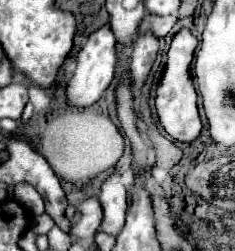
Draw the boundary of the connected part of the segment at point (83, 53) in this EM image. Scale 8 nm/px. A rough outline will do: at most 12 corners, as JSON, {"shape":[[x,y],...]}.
{"shape":[[110,24],[90,34],[68,82],[70,106],[98,102],[116,76]]}

